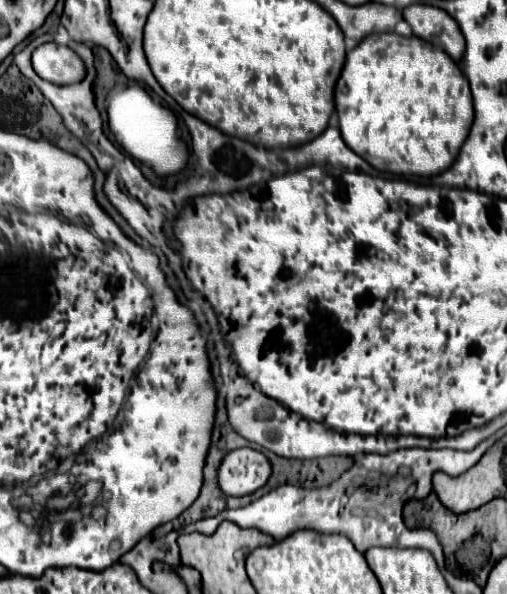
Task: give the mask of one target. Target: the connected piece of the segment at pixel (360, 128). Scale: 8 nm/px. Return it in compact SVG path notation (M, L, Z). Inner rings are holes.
M395 32L367 36L367 40L347 52L335 86L335 110L339 114L341 136L355 154L363 156L377 170L411 176L435 176L447 170L467 138L467 118L469 126L473 122L469 82L455 60L417 36L407 38Z

